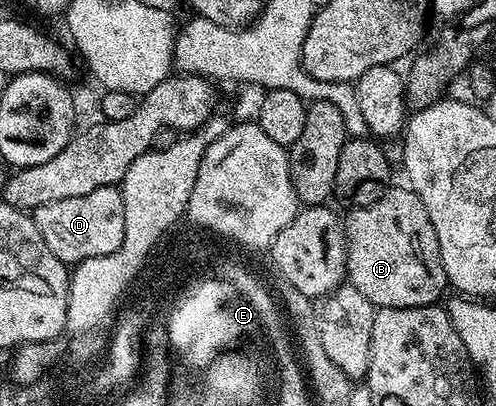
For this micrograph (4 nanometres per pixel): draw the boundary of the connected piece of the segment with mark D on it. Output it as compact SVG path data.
M116 186L101 187L97 191L89 191L89 195L77 195L77 199L57 199L57 203L49 203L45 207L37 207L33 210L35 226L41 231L41 239L68 266L74 267L81 261L87 261L90 257L109 255L117 251L123 242L123 194Z

